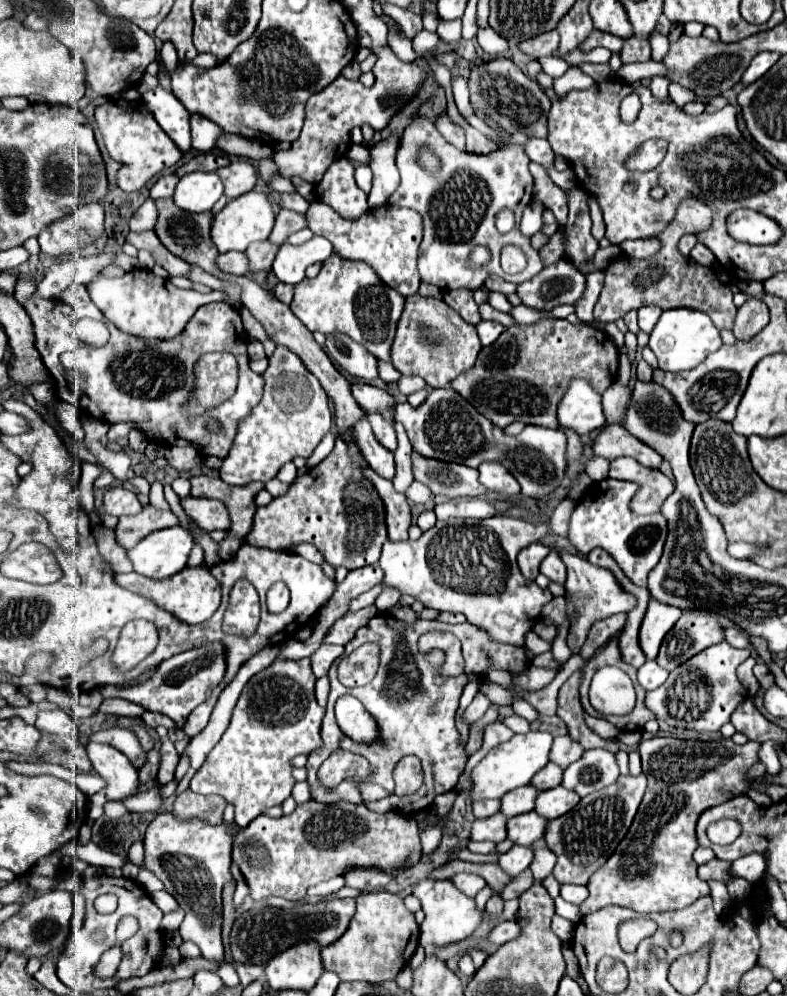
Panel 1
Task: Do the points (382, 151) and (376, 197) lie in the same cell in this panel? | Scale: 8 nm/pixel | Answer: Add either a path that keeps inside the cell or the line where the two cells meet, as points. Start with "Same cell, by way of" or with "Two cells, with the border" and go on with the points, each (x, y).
Same cell, by way of (384, 174)

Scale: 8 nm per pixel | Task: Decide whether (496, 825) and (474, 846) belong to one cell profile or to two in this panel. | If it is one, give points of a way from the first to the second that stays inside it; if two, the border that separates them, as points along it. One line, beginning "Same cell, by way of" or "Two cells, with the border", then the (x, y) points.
Two cells, with the border (470, 838), (472, 838), (474, 841), (488, 840), (497, 844)

